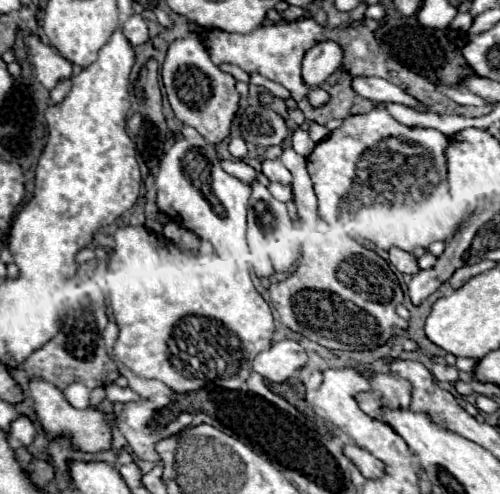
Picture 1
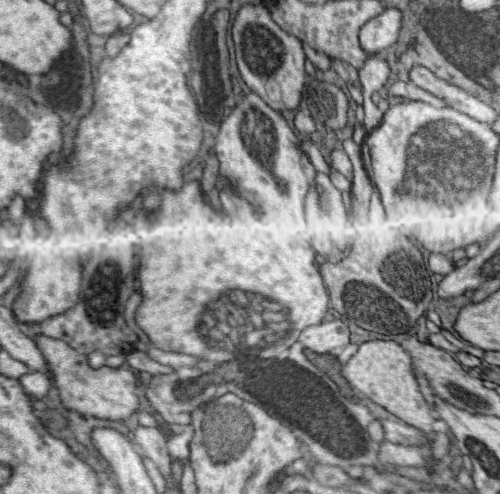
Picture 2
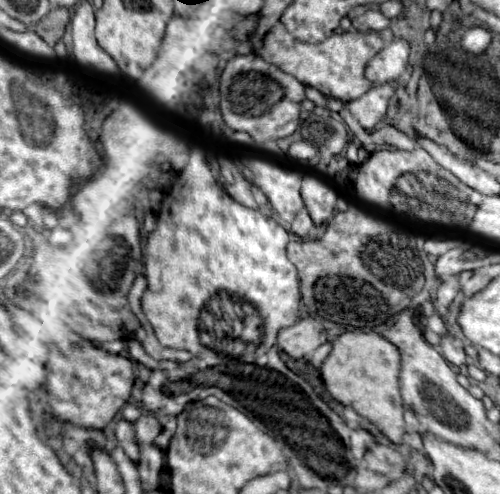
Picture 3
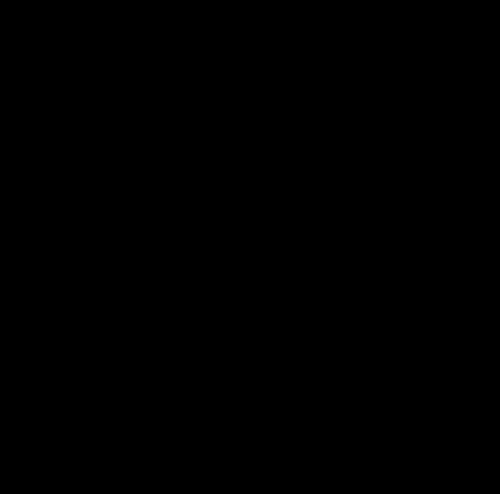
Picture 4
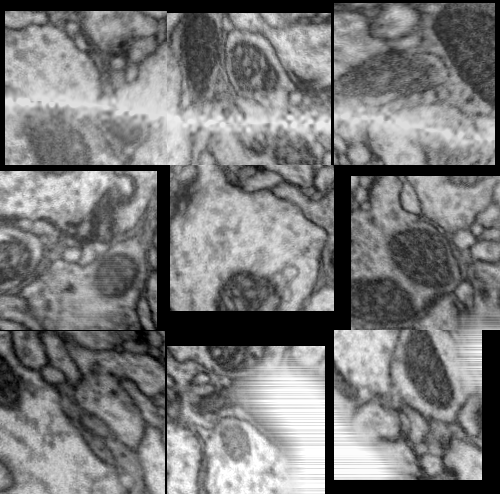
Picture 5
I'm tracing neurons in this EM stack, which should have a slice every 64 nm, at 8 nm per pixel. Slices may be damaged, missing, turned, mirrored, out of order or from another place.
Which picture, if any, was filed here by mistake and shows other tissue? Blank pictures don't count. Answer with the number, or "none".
none

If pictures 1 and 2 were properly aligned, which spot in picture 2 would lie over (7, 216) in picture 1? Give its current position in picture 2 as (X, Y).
(29, 168)

